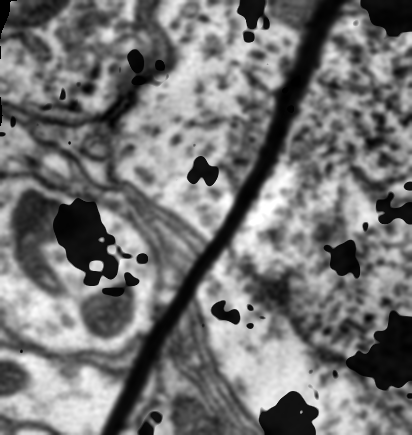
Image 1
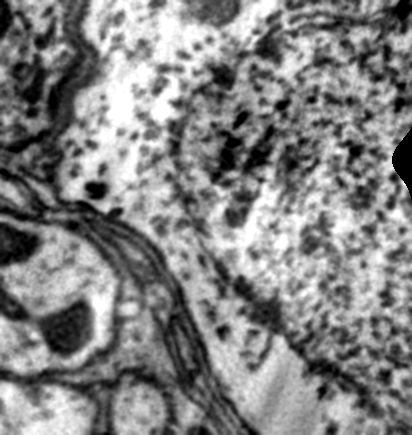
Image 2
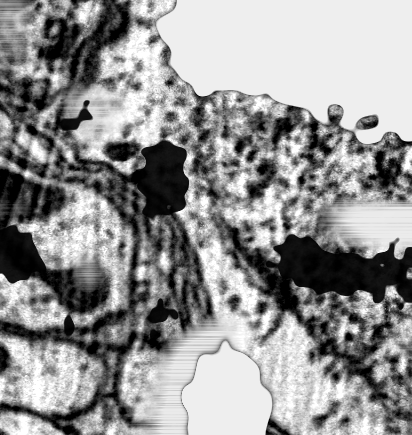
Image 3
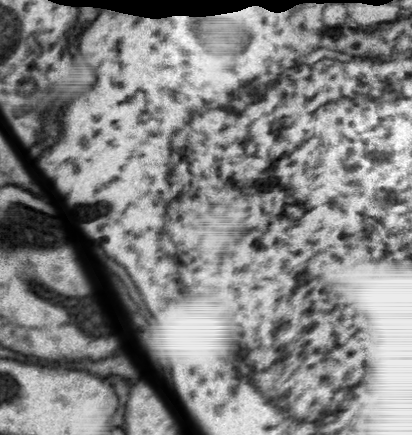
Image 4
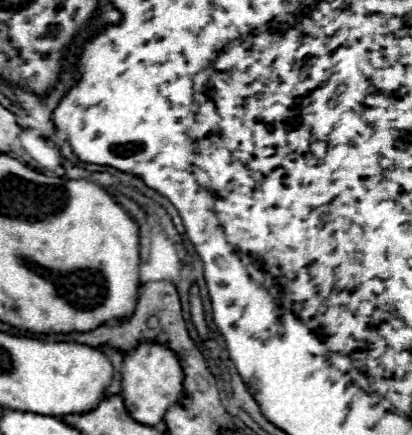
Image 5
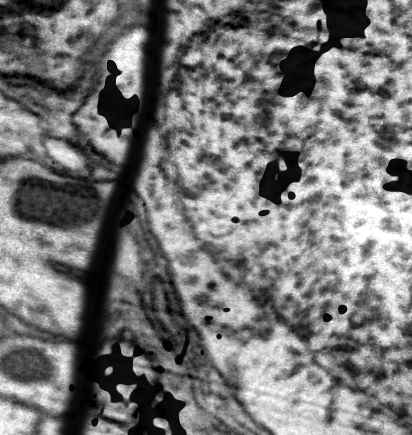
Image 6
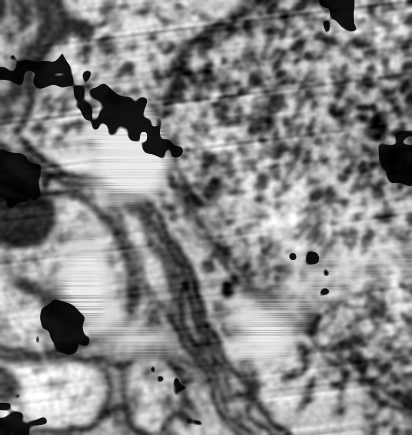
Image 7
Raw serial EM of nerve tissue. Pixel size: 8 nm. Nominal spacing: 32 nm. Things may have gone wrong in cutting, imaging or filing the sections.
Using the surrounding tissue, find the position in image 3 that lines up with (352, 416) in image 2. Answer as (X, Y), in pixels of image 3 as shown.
(355, 398)

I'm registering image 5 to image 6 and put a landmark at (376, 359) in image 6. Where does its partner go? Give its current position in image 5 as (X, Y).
(389, 360)

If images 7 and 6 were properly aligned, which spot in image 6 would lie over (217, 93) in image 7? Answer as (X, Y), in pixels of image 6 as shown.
(212, 88)

